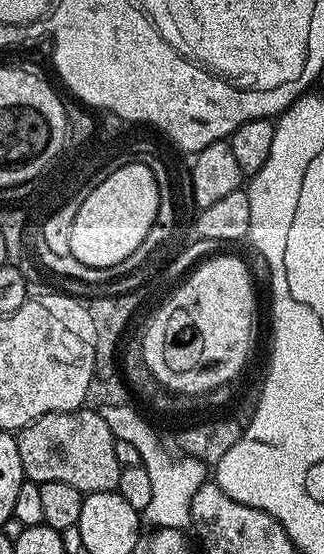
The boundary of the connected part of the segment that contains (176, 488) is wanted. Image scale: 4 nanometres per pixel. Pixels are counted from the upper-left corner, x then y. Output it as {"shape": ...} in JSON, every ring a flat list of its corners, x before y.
{"shape":[[133,404,122,406,104,406,100,409,104,423,108,423,108,431,112,431,115,441,132,443,136,451,140,451,142,465,148,471,148,479,152,483,152,500,146,509,141,510,140,517,154,529,181,529,190,525,190,512,192,511,192,495,200,491,200,487,207,484,207,466,194,457,177,455,173,457,162,446,160,438,154,434,154,429,133,409]]}

